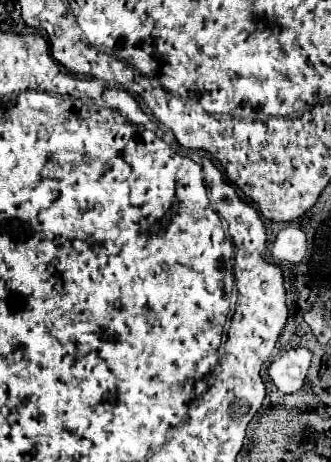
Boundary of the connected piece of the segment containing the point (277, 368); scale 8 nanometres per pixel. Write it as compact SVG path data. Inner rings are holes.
M289 349L281 357L277 357L269 367L269 379L275 387L289 395L299 391L305 385L305 375L309 369L311 351L309 349Z

